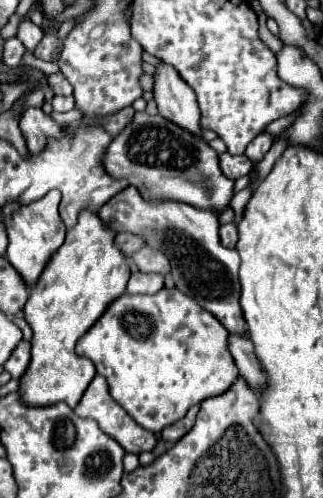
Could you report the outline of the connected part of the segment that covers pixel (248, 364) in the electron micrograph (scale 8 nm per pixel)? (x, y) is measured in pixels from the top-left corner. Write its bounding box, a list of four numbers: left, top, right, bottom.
[229,334,265,390]

